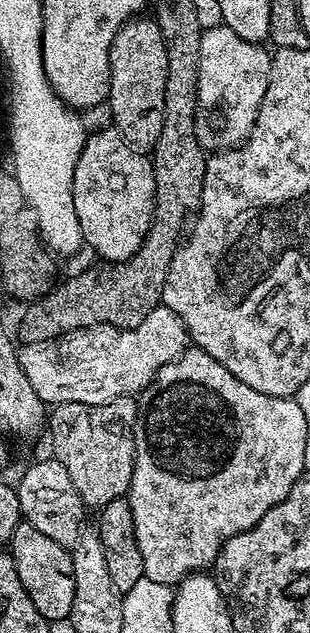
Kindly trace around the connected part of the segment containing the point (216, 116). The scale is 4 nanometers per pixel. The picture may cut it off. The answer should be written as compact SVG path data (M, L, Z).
M222 25L202 30L197 86L197 140L202 147L240 147L249 138L269 88L272 64L273 56L268 46L243 41L243 37L239 37L239 33L231 33L229 27Z

